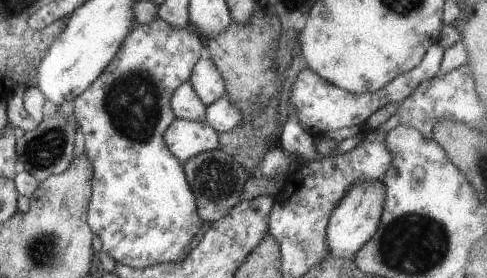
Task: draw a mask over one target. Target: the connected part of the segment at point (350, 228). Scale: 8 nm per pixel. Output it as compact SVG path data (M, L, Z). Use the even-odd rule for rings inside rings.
M380 181L360 182L348 190L348 194L345 194L329 216L326 228L329 256L353 258L358 250L374 236L374 232L380 226L380 216L382 216L382 208L384 208L384 194L386 194L384 190L384 184Z

